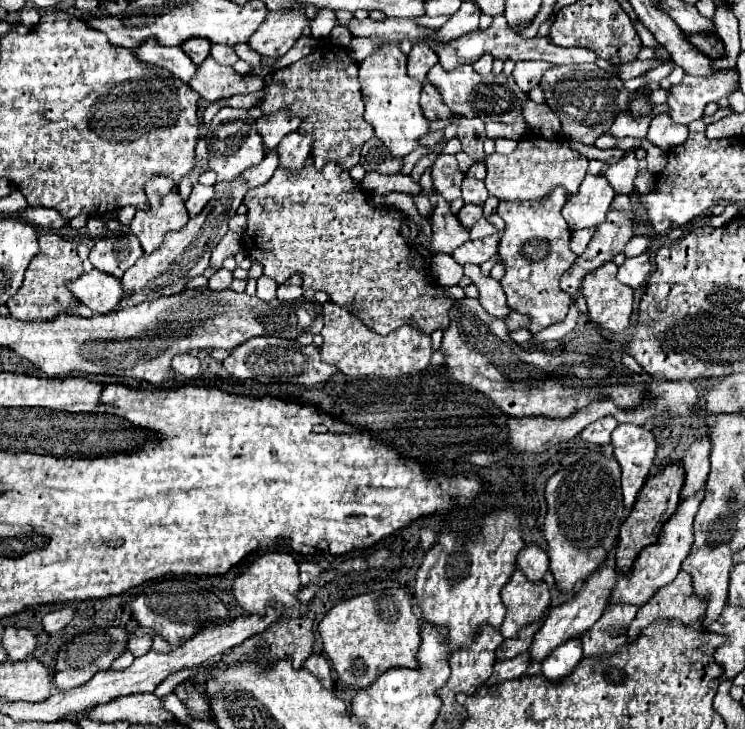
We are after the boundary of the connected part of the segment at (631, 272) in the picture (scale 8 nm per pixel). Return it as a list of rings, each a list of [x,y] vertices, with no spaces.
[[[638,255],[638,257],[628,257],[624,261],[624,265],[618,267],[616,279],[620,283],[630,285],[632,289],[638,289],[644,283],[648,273],[650,273],[650,261],[648,261],[648,257],[646,255]]]

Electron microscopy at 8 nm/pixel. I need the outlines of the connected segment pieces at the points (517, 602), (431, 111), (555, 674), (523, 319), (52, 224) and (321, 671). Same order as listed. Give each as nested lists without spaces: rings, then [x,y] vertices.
[[[516,569],[502,589],[502,603],[506,607],[506,617],[500,633],[504,639],[514,639],[522,627],[542,619],[550,605],[550,591],[544,581],[532,583]]]
[[[424,83],[422,87],[422,93],[420,93],[420,105],[422,105],[422,111],[426,113],[426,117],[430,121],[434,119],[440,119],[440,121],[446,121],[452,117],[450,109],[446,109],[444,101],[442,101],[442,95],[438,91],[438,87],[434,87],[432,83]]]
[[[580,639],[562,643],[562,645],[560,645],[558,649],[554,649],[554,653],[542,663],[542,675],[544,675],[548,681],[558,683],[558,681],[566,679],[566,677],[576,669],[576,665],[580,663],[580,659],[582,659]]]
[[[510,309],[510,313],[504,317],[504,323],[506,323],[508,331],[512,333],[512,331],[516,331],[516,329],[528,329],[530,317],[528,317],[528,315],[520,315],[520,313],[516,313],[514,309]]]
[[[28,207],[20,213],[16,213],[20,219],[24,219],[26,223],[38,225],[38,227],[48,227],[48,229],[60,229],[64,227],[68,221],[54,209],[46,209],[46,207]]]
[[[310,655],[306,661],[304,661],[304,669],[308,669],[314,677],[318,677],[318,681],[324,685],[324,687],[330,687],[334,685],[332,681],[332,671],[330,671],[330,665],[328,661],[322,657],[322,655]]]

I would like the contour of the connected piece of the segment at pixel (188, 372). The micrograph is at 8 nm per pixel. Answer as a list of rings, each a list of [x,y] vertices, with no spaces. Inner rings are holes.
[[[184,353],[184,355],[176,355],[172,359],[172,369],[178,371],[180,375],[192,379],[198,375],[198,369],[200,369],[200,359],[190,355],[190,353]]]

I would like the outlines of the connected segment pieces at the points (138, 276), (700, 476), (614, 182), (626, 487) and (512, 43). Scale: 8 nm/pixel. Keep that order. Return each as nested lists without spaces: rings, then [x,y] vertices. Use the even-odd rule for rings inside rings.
[[[238,177],[226,185],[216,183],[214,189],[216,189],[216,193],[210,199],[210,203],[200,211],[200,215],[190,217],[186,229],[182,229],[178,233],[170,233],[170,237],[166,237],[166,241],[162,243],[162,249],[140,257],[130,269],[126,269],[122,281],[124,281],[124,289],[132,291],[132,295],[126,301],[122,301],[122,307],[138,305],[142,301],[154,301],[162,295],[180,293],[180,291],[184,291],[184,285],[188,279],[204,273],[204,269],[208,267],[210,251],[226,235],[228,219],[236,213],[236,209],[240,207],[240,203],[246,195],[246,187],[242,187],[242,177]]]
[[[704,437],[702,441],[694,443],[682,461],[684,467],[684,485],[682,485],[682,501],[696,495],[698,491],[702,491],[708,471],[710,471],[710,441],[708,437]]]
[[[636,149],[626,151],[624,157],[618,159],[614,165],[610,165],[610,169],[606,171],[606,179],[610,181],[610,185],[616,193],[630,193],[630,189],[634,189],[636,175],[638,175]]]
[[[622,423],[612,433],[612,447],[622,469],[622,493],[628,513],[650,473],[650,467],[654,465],[658,443],[652,431],[640,425]]]
[[[504,15],[494,17],[492,25],[484,31],[474,31],[468,35],[462,35],[458,41],[452,41],[452,45],[442,45],[442,49],[436,49],[442,67],[446,71],[454,71],[460,65],[470,65],[476,59],[480,59],[482,55],[492,55],[494,59],[500,61],[528,61],[528,59],[542,59],[542,61],[550,61],[554,65],[568,65],[568,63],[594,63],[598,59],[598,55],[592,49],[584,49],[584,47],[558,47],[550,41],[550,37],[532,37],[532,39],[524,39],[520,35],[516,35],[508,23]]]

